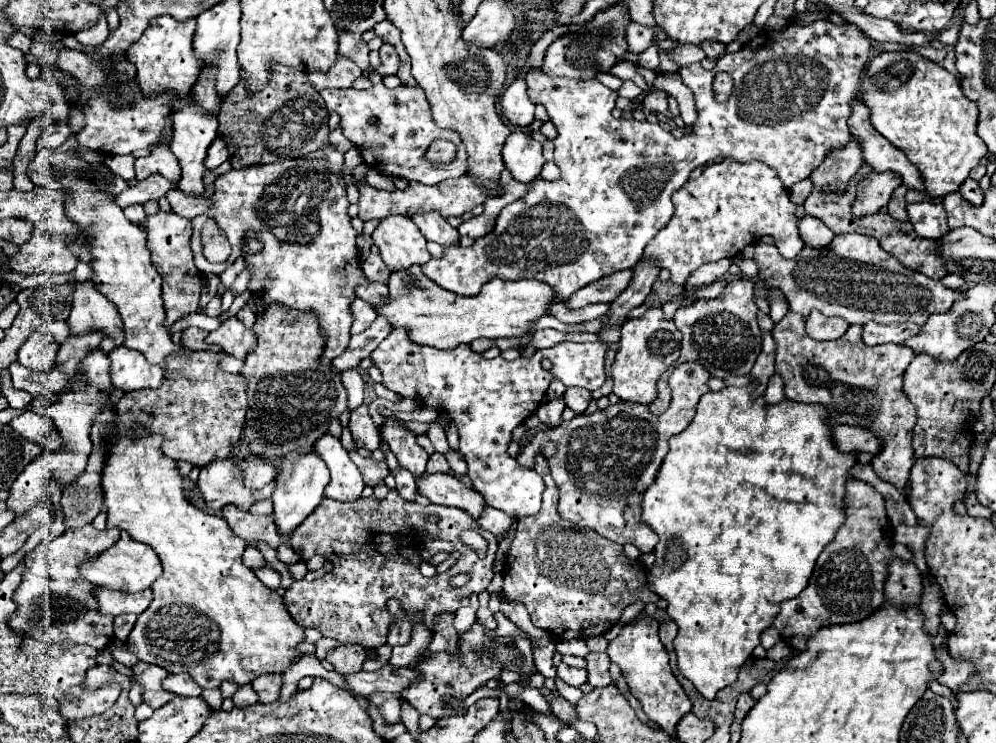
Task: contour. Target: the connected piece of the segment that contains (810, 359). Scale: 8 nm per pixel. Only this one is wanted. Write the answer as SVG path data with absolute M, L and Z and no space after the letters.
M787 313L773 327L773 337L777 341L775 371L785 381L787 399L825 405L833 425L861 425L875 431L885 443L871 465L881 479L903 491L915 463L911 447L915 407L903 393L903 375L915 353L905 345L867 347L861 341L861 329L861 325L851 325L847 333L835 341L817 341L805 331L805 317Z

